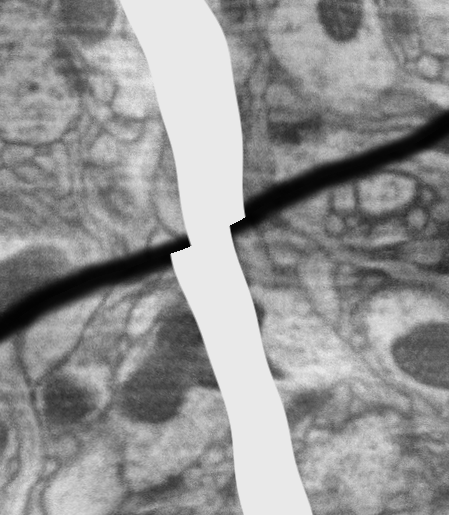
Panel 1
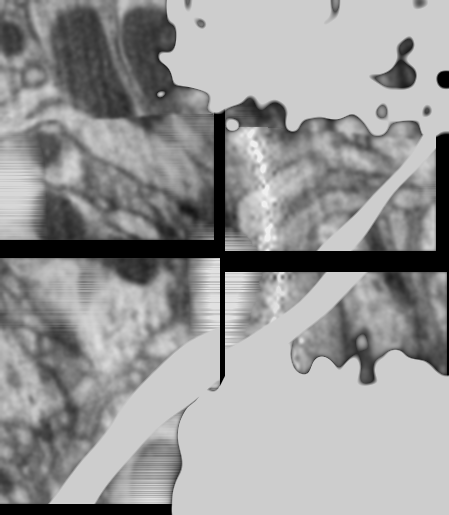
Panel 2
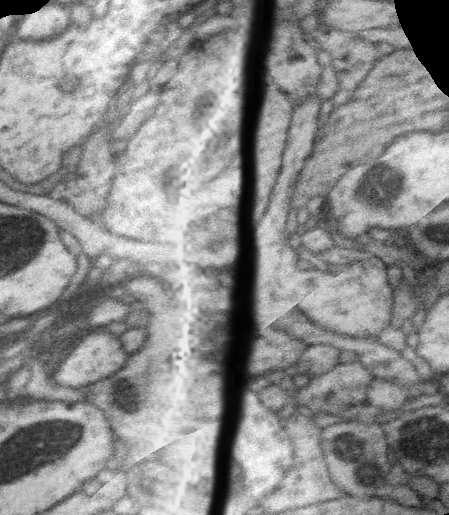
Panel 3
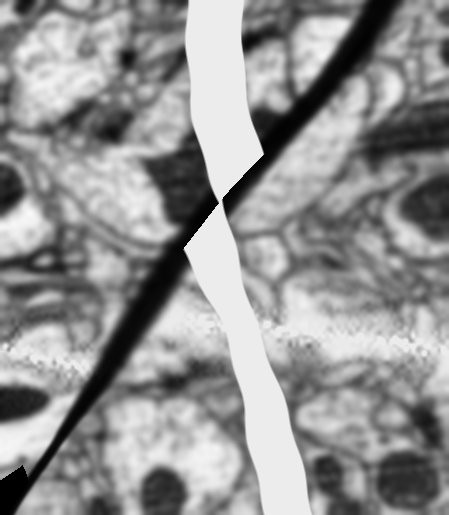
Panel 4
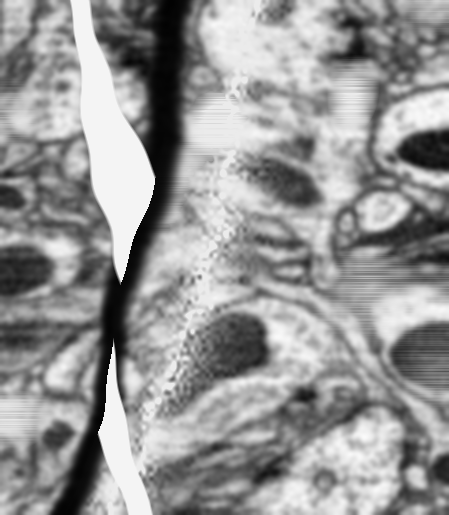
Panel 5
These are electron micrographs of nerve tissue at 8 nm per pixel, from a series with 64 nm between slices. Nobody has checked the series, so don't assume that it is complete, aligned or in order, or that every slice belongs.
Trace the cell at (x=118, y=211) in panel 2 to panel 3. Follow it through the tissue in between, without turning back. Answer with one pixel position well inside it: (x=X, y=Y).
(x=230, y=185)

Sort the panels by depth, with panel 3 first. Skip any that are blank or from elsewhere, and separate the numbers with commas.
3, 5, 4, 1, 2

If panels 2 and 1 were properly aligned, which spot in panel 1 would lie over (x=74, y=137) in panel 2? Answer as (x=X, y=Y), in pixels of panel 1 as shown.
(x=52, y=370)

